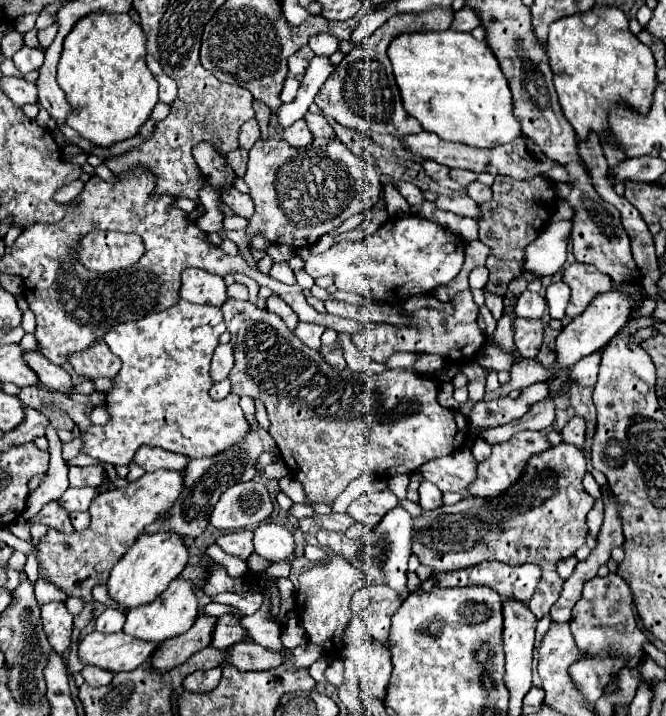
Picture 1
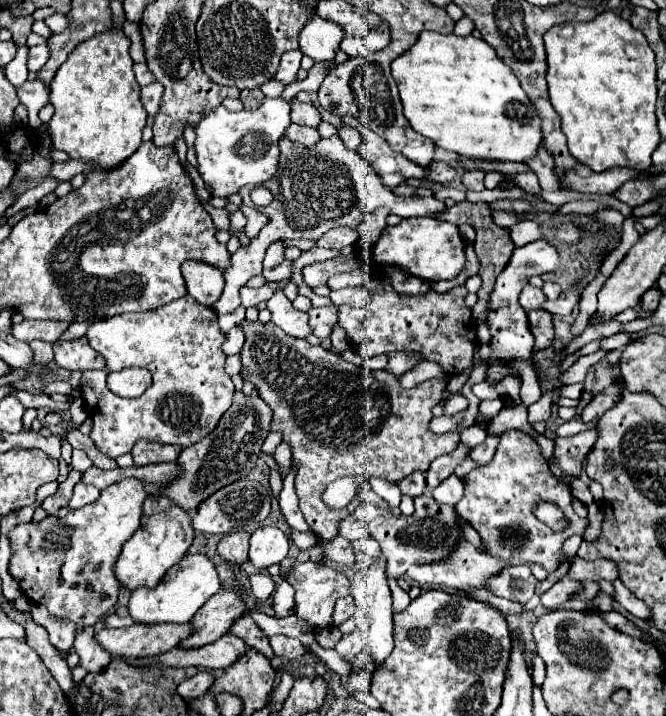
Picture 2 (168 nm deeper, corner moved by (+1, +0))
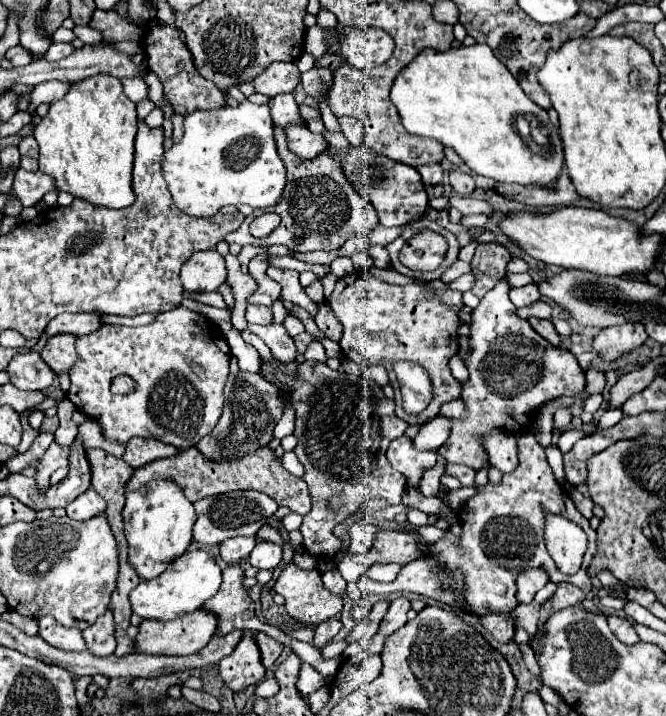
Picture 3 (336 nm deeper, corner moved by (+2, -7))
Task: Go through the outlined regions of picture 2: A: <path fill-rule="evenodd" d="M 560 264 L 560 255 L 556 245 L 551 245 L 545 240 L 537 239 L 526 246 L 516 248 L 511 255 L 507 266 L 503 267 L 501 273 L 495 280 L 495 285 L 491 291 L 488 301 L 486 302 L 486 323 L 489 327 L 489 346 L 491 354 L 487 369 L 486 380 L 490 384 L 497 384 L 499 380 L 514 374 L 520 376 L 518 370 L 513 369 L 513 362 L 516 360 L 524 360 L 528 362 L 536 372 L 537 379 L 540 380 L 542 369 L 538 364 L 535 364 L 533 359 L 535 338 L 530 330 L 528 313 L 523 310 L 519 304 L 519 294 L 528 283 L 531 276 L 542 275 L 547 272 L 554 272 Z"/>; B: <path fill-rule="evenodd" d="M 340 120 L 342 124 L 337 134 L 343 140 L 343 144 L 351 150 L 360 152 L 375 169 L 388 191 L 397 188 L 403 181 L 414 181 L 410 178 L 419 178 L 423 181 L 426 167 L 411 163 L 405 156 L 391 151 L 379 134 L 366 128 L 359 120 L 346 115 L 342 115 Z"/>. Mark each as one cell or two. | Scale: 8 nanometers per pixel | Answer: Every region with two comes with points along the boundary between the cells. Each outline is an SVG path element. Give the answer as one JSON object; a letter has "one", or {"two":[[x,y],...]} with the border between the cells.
{"A":"one","B":{"two":[[342,123],[352,126],[359,133],[360,143],[358,150]]}}

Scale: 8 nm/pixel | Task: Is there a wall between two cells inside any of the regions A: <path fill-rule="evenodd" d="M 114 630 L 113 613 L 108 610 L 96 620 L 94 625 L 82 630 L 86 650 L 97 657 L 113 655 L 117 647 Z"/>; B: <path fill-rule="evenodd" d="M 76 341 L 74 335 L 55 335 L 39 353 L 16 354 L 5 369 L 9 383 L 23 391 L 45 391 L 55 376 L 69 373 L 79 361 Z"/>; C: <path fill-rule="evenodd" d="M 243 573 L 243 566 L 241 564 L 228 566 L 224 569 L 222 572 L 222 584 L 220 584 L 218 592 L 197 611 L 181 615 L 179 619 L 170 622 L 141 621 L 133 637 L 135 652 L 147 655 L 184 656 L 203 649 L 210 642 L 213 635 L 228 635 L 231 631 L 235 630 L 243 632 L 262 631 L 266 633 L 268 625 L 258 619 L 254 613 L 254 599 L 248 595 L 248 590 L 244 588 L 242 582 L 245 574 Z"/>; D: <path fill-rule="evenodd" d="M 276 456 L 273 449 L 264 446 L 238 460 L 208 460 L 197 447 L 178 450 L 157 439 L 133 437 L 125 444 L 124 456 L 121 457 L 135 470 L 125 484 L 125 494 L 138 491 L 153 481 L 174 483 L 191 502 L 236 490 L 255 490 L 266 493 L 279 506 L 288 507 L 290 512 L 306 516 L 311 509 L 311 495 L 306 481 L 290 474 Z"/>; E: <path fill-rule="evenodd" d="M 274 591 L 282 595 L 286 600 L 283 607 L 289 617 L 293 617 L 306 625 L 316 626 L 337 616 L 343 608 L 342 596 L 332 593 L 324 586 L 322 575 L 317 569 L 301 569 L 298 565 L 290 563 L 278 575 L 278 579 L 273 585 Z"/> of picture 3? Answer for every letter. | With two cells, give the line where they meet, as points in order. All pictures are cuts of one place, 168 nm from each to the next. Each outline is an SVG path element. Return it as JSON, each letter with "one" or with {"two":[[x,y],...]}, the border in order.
{"A":"one","B":{"two":[[39,353],[39,356],[55,375]]},"C":{"two":[[201,608],[209,611],[215,617],[215,634]]},"D":{"two":[[179,452],[171,456],[152,460],[134,469]]},"E":"one"}

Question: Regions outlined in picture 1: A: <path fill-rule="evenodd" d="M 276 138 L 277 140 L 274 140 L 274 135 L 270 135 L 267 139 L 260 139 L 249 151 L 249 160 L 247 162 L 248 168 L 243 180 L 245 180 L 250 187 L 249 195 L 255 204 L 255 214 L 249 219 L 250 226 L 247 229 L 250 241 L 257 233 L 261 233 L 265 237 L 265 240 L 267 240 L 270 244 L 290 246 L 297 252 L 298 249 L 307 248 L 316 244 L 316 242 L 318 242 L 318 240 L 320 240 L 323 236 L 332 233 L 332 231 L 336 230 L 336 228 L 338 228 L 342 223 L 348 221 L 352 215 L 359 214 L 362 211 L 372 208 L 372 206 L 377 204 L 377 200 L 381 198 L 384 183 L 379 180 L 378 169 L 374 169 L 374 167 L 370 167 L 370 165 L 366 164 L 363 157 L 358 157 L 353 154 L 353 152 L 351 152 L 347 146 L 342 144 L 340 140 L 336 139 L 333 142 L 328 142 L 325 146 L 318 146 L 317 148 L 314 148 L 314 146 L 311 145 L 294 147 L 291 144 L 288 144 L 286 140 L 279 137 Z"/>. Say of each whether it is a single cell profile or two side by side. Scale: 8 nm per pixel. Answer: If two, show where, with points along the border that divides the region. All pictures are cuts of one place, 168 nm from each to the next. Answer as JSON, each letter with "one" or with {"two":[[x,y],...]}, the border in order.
{"A":"one"}

